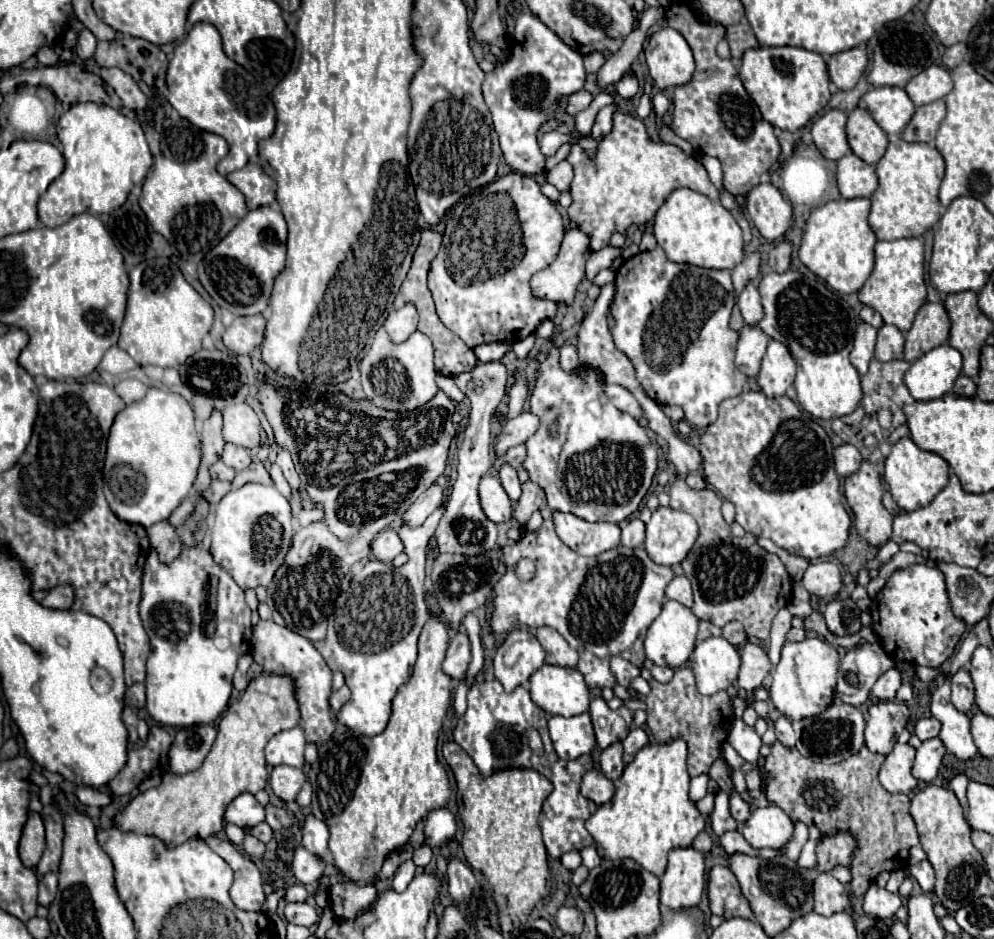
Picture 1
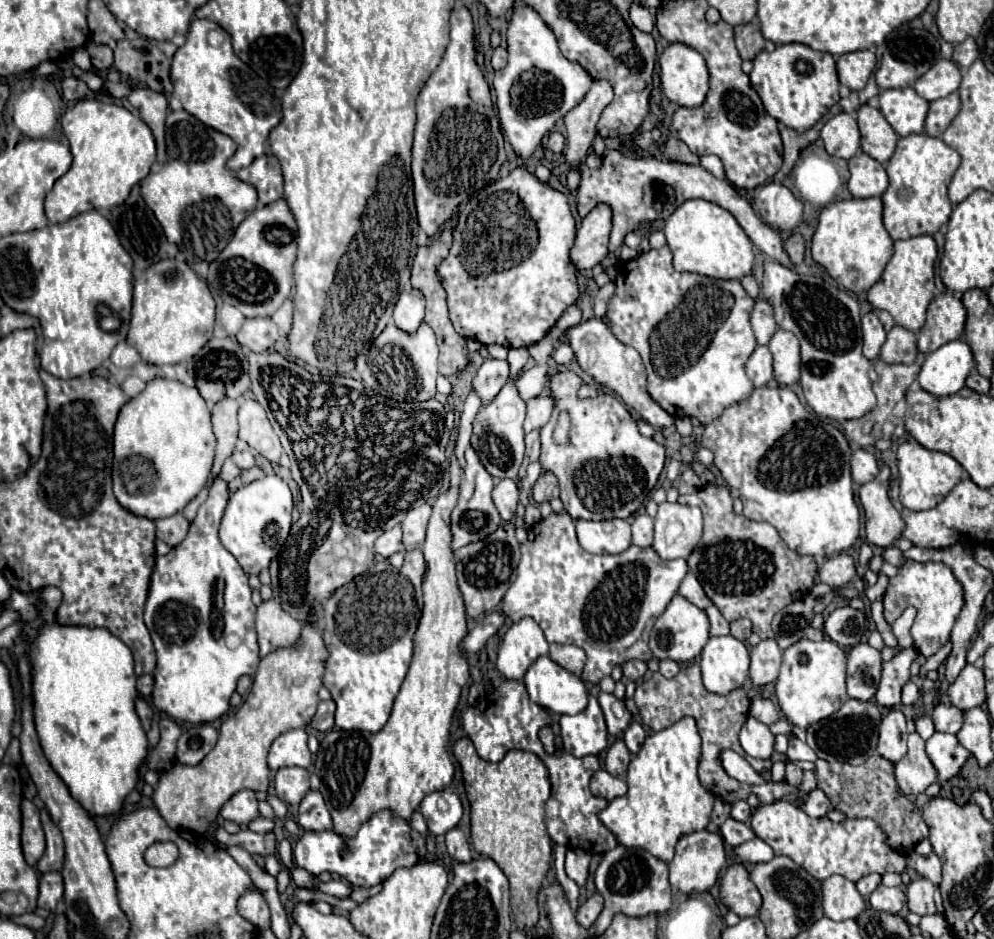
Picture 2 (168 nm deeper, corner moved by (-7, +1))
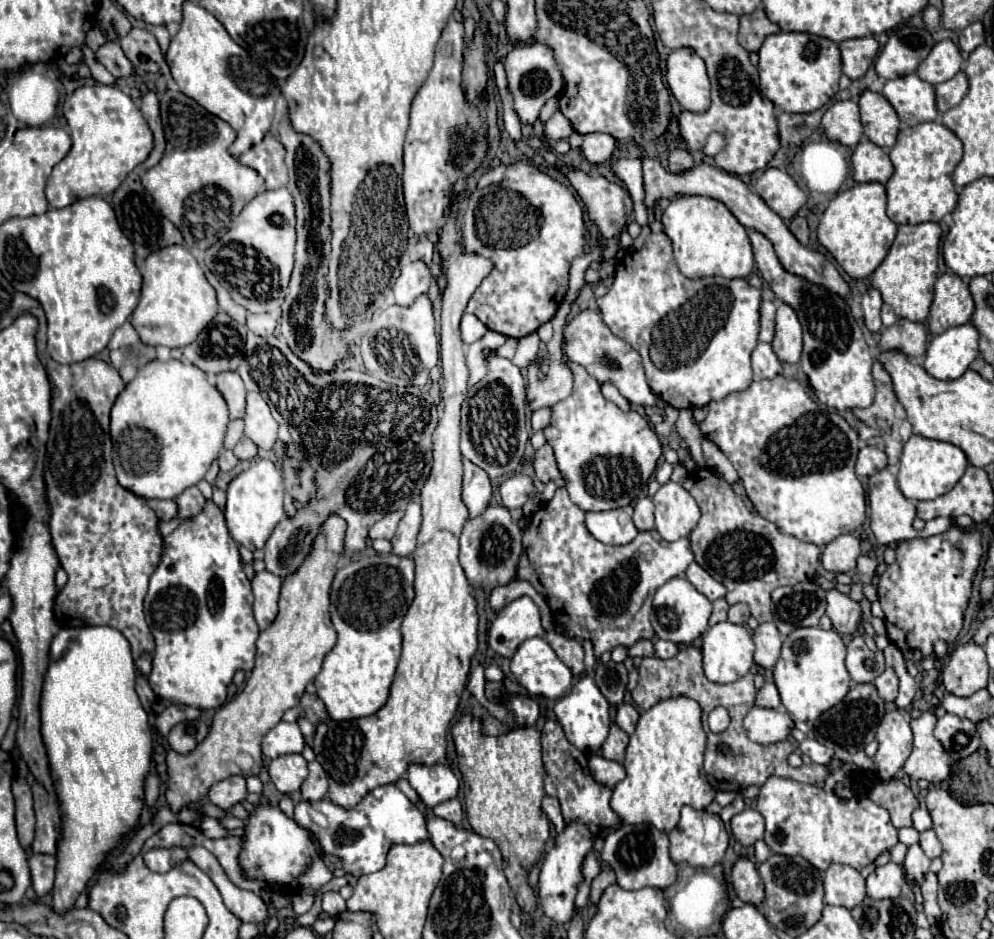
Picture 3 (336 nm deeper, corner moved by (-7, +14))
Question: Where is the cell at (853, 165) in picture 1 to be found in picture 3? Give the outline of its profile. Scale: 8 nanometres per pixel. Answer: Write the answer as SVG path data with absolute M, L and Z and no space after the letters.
M861 140L851 156L855 182L879 182L885 184L893 174L893 164L883 148L869 140Z

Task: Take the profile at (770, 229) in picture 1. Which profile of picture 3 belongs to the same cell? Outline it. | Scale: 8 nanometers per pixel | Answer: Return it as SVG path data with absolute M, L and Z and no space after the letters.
M767 168L757 178L755 192L773 212L777 212L785 220L791 220L797 210L807 202L807 192L803 192L795 184L795 180L779 168Z

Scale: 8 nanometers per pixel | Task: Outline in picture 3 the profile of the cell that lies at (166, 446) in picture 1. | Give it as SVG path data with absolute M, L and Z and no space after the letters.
M153 360L145 364L135 380L131 380L117 396L111 410L113 464L119 484L145 500L177 498L185 488L195 486L205 476L211 462L219 456L227 424L229 414L223 396L207 382L205 372L201 372L197 366L183 364L181 360Z

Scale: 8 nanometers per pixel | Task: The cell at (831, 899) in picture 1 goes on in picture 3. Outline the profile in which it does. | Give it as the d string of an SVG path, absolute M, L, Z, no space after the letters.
M831 864L825 872L825 904L851 910L865 898L865 878L851 866Z

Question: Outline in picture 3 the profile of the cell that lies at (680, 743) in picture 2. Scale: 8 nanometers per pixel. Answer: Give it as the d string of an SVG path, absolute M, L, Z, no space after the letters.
M669 698L643 712L627 746L623 762L627 776L613 788L611 796L611 810L621 822L647 822L661 832L671 832L685 804L695 810L705 810L715 800L715 790L703 774L705 740L701 708L691 698Z

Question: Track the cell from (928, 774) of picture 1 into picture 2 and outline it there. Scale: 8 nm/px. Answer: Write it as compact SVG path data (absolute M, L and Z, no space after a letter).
M933 733L933 737L927 741L927 755L935 765L939 779L955 777L971 757L971 753L951 733Z

